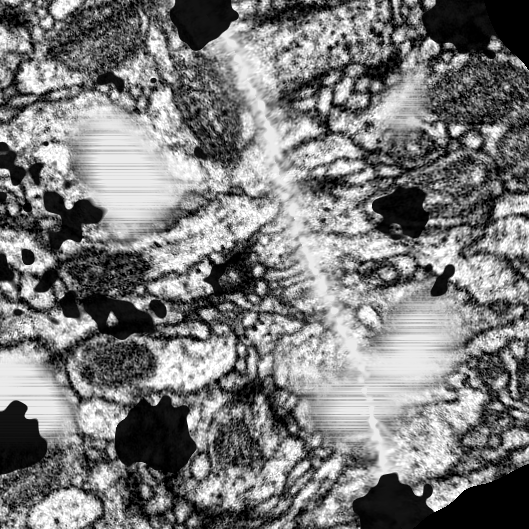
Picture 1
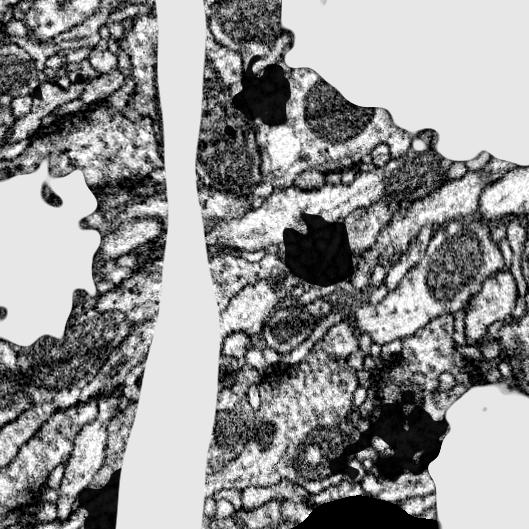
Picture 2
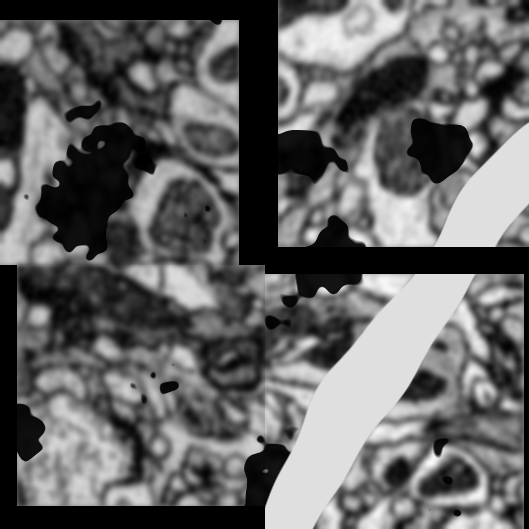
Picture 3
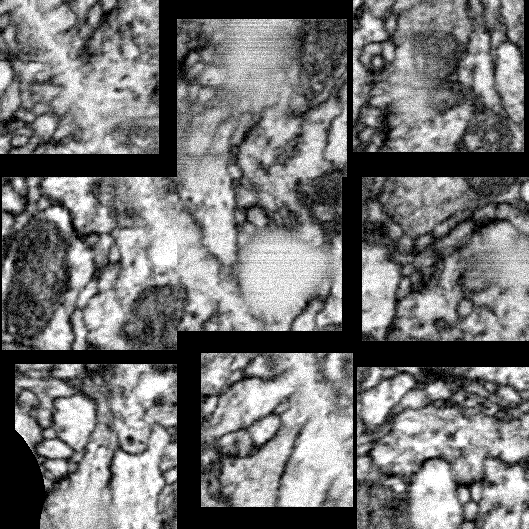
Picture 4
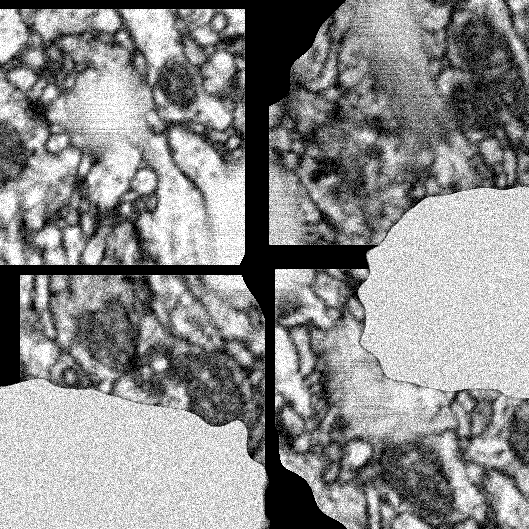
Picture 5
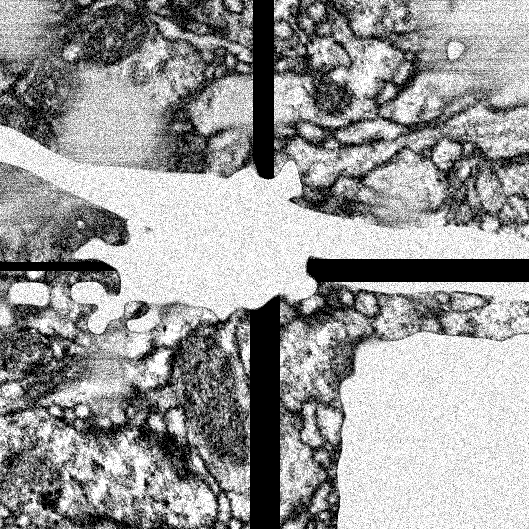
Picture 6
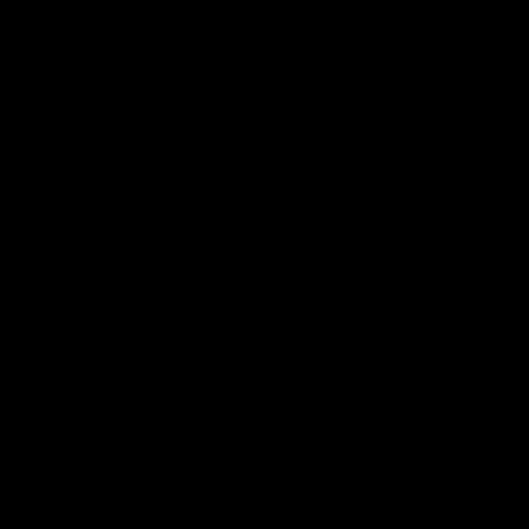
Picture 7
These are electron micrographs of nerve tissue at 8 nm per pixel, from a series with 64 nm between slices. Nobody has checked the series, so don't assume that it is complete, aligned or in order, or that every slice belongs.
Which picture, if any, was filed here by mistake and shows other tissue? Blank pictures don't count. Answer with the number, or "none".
3

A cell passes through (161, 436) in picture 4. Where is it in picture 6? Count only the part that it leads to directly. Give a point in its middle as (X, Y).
(528, 318)

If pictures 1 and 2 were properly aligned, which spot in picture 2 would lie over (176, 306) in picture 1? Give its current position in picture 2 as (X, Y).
(391, 244)

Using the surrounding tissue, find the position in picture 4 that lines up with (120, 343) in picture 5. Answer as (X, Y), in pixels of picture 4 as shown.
(443, 63)

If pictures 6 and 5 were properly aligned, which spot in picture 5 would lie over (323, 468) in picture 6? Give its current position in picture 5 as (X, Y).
(439, 420)

